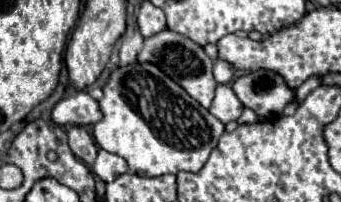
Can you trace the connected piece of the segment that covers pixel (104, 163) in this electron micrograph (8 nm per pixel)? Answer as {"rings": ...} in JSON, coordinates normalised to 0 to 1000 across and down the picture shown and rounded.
{"rings":[[[290,738],[290,767],[284,767],[279,807],[267,817],[267,847],[273,847],[290,886],[302,886],[308,906],[320,906],[320,896],[343,886],[349,866],[372,856],[372,807],[367,807],[361,777]]]}

